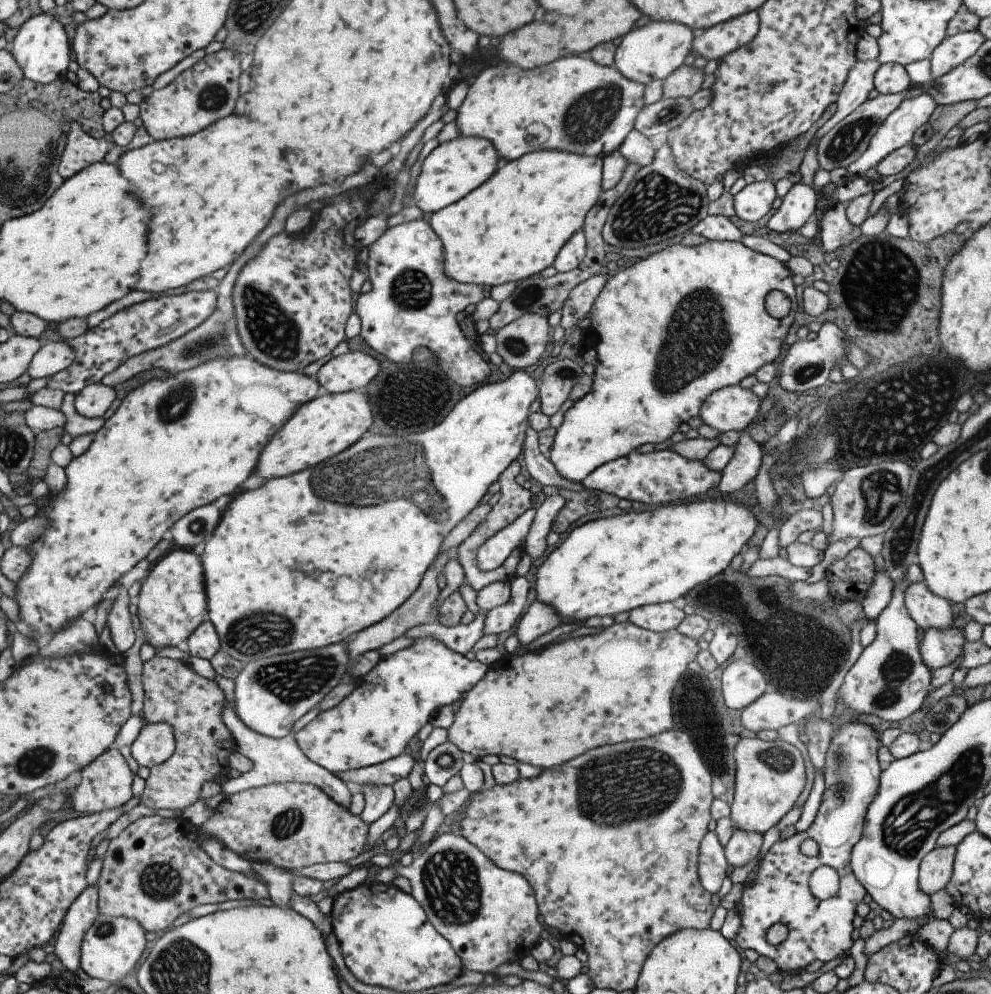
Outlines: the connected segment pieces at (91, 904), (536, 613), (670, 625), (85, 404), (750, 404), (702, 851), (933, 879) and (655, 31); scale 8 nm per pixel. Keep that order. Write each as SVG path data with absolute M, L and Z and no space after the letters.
M97 884L85 885L84 889L67 907L66 915L60 922L59 931L55 936L54 954L57 960L74 978L79 968L80 942L86 928L93 922L98 912Z
M530 599L525 614L521 616L519 624L515 628L515 635L521 645L513 653L525 652L524 648L529 642L558 626L560 621L561 618L553 607L543 604L537 599Z
M667 601L632 608L628 621L642 629L660 633L675 629L685 615L681 608L676 608L671 601Z
M101 382L88 384L74 394L73 406L77 414L85 418L97 418L103 416L103 412L115 400L114 396L113 389Z
M739 385L723 387L707 396L698 416L703 424L720 433L726 430L740 433L756 417L760 402L751 389Z
M707 831L698 846L696 871L701 886L709 894L718 894L727 874L727 865L723 845L718 841L714 831Z
M953 845L933 847L918 864L918 887L927 896L945 888L952 875L956 848Z
M650 21L641 27L631 29L621 37L620 44L614 50L612 66L627 80L642 85L655 79L663 80L677 67L683 65L685 56L692 50L694 35L695 32L685 24L671 21Z

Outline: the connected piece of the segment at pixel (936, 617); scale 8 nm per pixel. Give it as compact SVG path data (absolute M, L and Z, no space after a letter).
M909 583L904 592L904 605L908 615L918 628L943 629L951 627L953 616L945 599L931 594L921 583Z

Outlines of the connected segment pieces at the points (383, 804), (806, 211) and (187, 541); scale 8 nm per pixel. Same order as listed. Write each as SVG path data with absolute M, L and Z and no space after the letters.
M362 784L359 792L363 794L364 800L364 806L359 816L366 825L370 825L383 816L394 799L392 785Z
M792 183L792 187L782 196L781 204L765 226L779 234L797 232L807 219L813 217L815 206L817 196L814 188L803 183Z
M201 506L187 512L183 518L179 518L175 524L171 524L169 532L173 543L179 549L191 550L195 544L205 542L207 536L211 536L215 525L219 522L217 508Z

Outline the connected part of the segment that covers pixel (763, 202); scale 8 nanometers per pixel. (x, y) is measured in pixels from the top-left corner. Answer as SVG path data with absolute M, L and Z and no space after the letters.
M766 179L746 184L732 196L734 214L741 220L755 222L769 212L775 196L774 183Z

